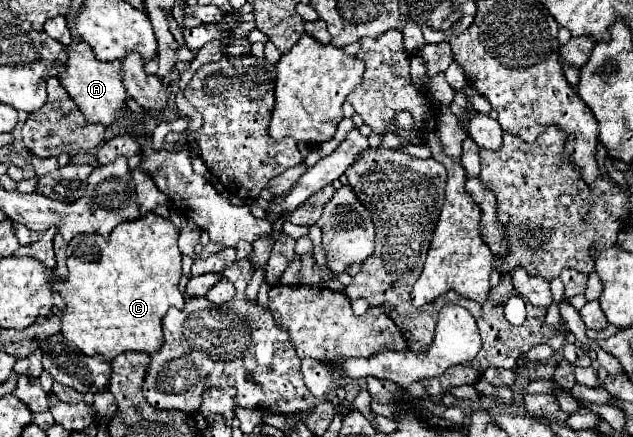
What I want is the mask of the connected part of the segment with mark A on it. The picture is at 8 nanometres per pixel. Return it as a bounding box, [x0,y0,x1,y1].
[59,43,127,127]

